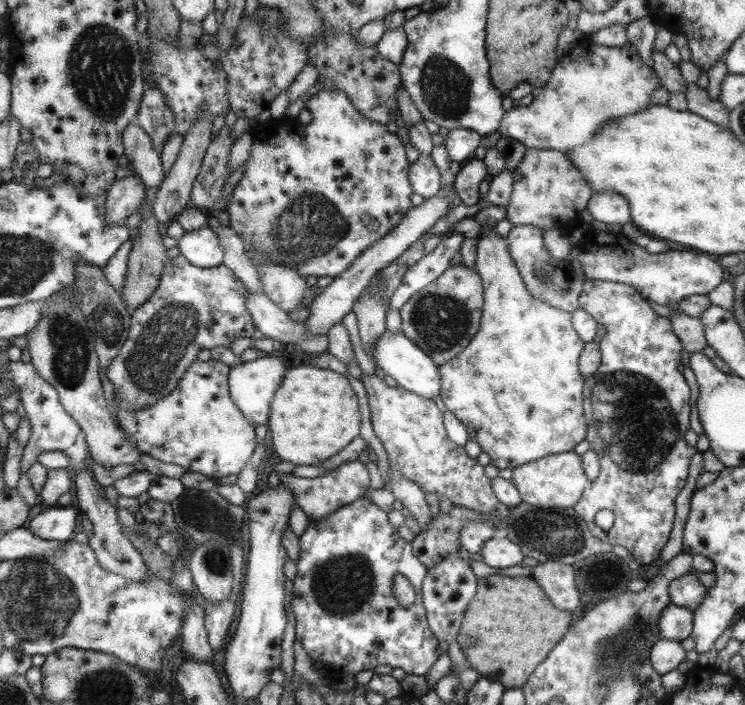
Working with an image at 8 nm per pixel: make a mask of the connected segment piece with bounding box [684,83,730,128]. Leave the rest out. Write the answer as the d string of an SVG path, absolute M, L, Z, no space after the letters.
M686 83L684 95L687 108L700 118L707 119L711 123L720 124L721 127L729 127L729 113L719 101L709 98L708 91L697 87L697 85Z

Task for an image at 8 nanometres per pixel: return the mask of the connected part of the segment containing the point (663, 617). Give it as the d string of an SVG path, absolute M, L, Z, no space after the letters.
M670 603L658 618L658 636L661 639L681 641L692 632L693 614L688 608Z

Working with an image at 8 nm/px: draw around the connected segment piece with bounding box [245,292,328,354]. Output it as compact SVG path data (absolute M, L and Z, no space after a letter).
M262 292L249 293L245 302L252 321L256 323L259 336L281 340L285 345L295 344L305 354L317 354L328 347L328 338L309 336L304 331L304 321L294 322L287 312L277 308Z

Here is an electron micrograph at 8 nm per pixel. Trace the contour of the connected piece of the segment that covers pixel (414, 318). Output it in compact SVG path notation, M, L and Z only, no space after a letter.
M463 264L449 266L435 281L412 294L408 301L398 308L400 331L412 339L422 351L429 354L439 368L442 363L459 354L475 336L480 326L483 304L483 282L477 272L474 269L467 269Z

